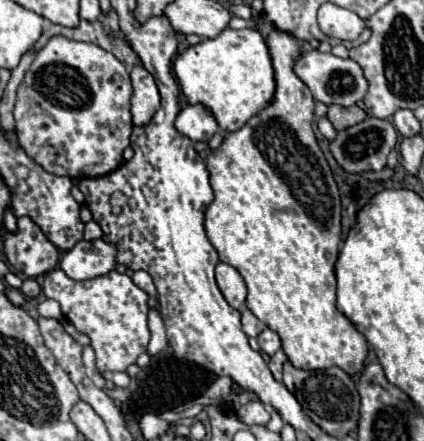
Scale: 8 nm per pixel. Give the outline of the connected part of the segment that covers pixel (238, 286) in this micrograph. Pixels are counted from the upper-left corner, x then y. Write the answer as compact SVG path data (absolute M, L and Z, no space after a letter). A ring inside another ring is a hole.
M219 262L217 268L215 268L215 278L217 278L219 290L223 292L225 300L227 300L233 308L243 310L243 306L245 306L245 296L247 296L247 286L245 286L243 276L241 276L233 266Z

